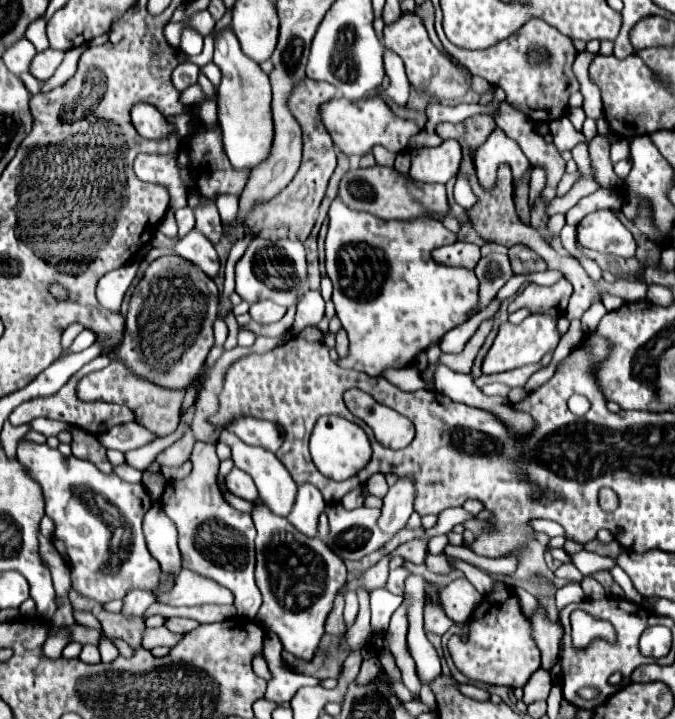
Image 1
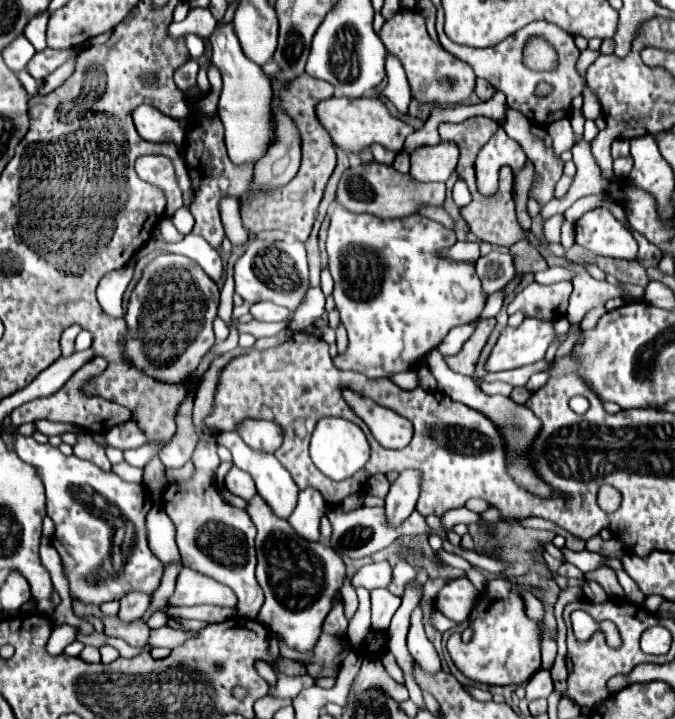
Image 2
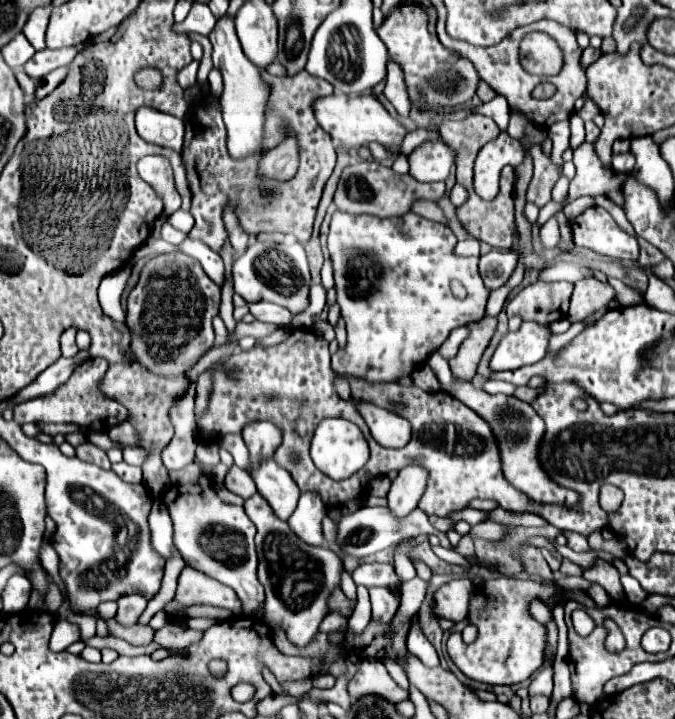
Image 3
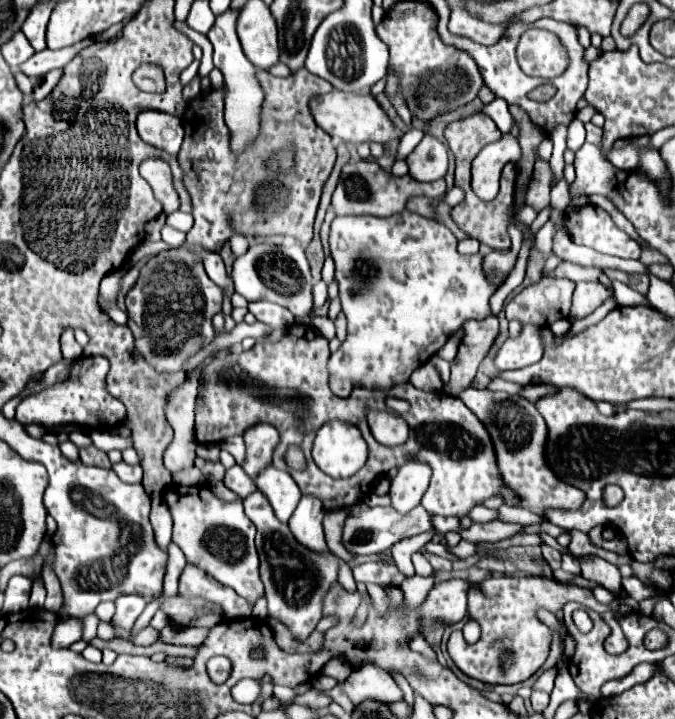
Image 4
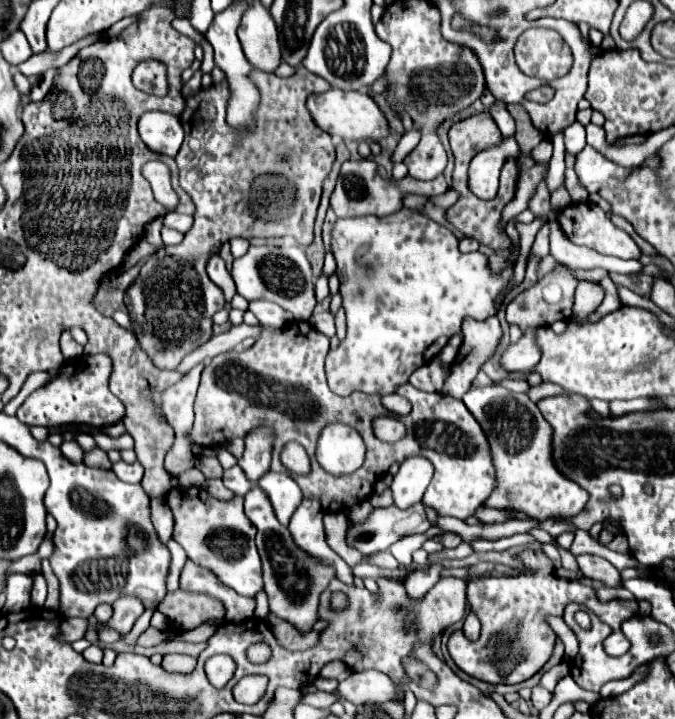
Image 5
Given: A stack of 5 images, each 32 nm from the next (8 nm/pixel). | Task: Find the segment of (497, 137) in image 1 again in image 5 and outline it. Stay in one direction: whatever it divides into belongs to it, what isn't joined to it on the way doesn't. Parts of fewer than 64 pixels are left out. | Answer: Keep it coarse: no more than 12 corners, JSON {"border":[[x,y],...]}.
{"border":[[514,138],[474,156],[470,190],[490,190],[508,156],[520,156]]}

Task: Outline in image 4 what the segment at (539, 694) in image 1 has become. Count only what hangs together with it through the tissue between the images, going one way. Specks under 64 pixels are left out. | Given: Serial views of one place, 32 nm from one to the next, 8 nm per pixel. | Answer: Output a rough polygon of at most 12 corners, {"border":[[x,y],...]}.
{"border":[[558,668],[542,672],[534,688],[552,692]]}

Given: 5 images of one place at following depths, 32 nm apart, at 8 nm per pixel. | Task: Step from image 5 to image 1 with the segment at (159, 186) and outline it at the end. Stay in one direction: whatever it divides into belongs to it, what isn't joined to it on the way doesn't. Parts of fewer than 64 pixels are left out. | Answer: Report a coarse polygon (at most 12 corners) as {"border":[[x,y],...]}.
{"border":[[140,154],[134,172],[170,194],[168,212],[186,206],[176,158]]}

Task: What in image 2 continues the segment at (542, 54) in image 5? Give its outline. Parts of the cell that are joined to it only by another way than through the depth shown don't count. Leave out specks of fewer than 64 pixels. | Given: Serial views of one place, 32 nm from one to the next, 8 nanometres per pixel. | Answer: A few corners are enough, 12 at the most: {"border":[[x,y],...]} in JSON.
{"border":[[540,38],[524,44],[524,64],[536,72],[554,70],[558,54]]}

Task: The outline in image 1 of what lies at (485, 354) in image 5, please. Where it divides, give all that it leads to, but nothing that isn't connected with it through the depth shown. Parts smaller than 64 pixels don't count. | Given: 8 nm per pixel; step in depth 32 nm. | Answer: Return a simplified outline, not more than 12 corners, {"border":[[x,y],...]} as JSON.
{"border":[[484,320],[458,354],[442,354],[454,372],[470,374],[478,350],[490,334],[492,320]]}

